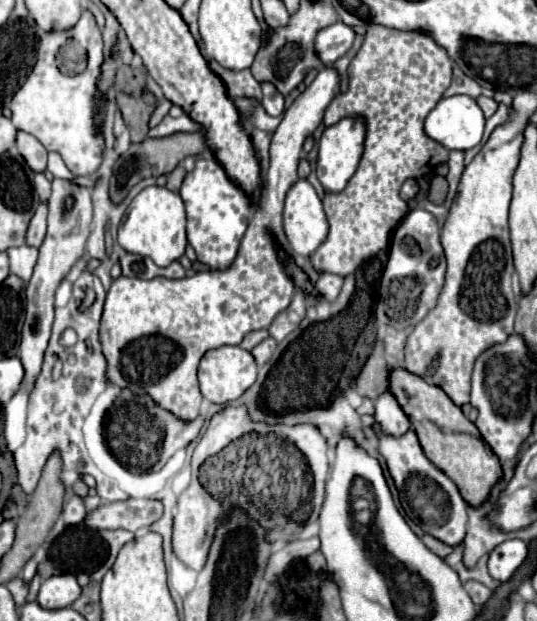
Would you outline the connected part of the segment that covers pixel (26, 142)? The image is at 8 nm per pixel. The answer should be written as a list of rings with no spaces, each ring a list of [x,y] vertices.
[[[17,131],[17,149],[19,153],[25,157],[27,165],[39,173],[39,171],[45,171],[45,165],[47,165],[47,151],[45,147],[29,133],[25,131]]]

